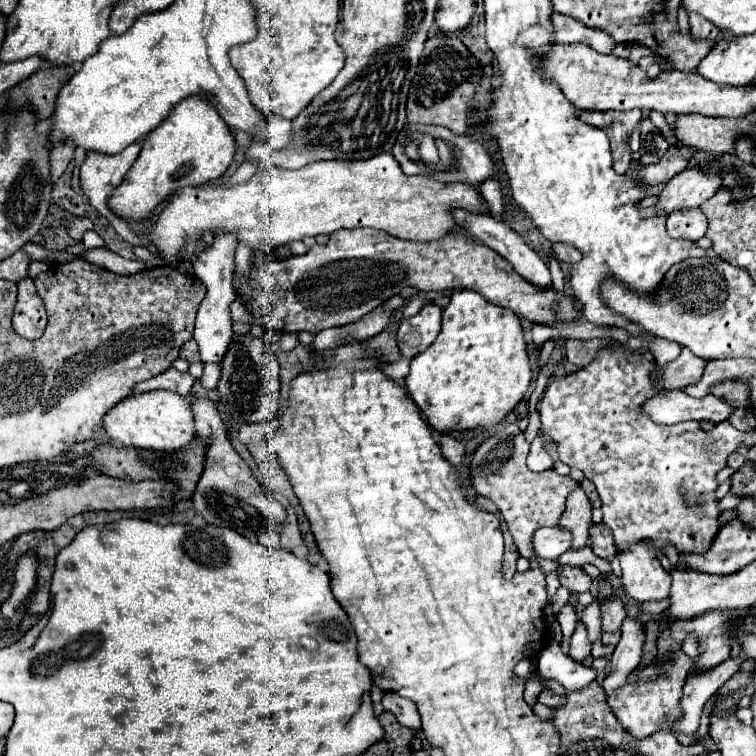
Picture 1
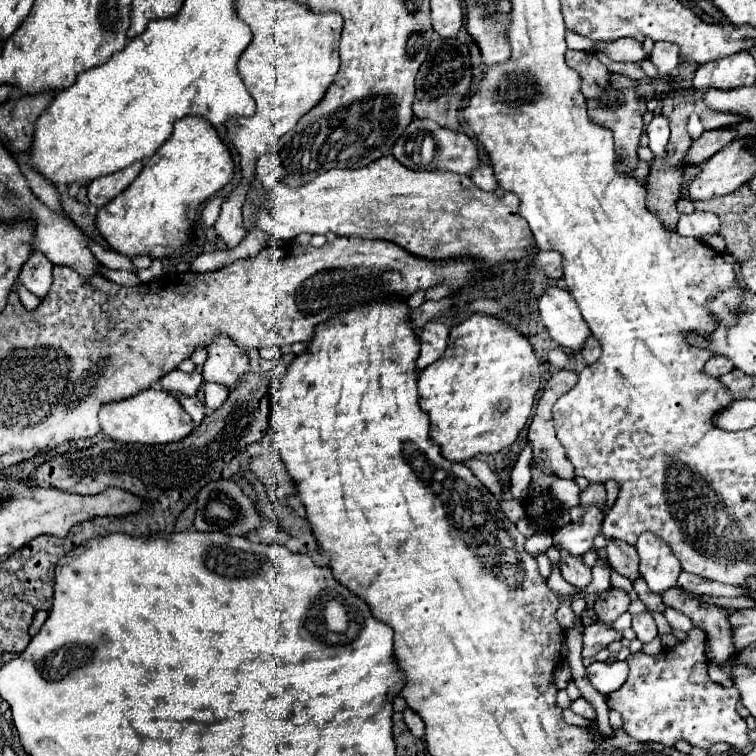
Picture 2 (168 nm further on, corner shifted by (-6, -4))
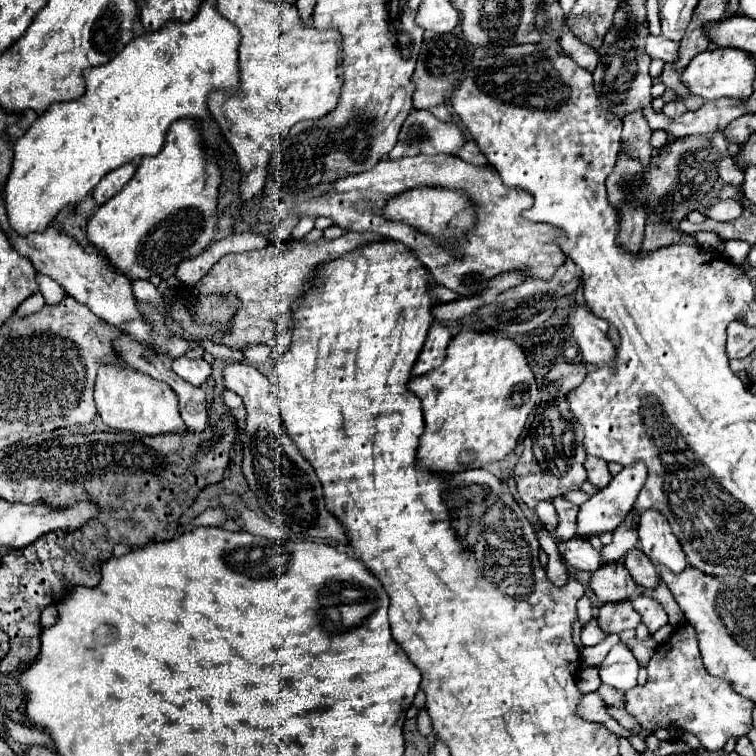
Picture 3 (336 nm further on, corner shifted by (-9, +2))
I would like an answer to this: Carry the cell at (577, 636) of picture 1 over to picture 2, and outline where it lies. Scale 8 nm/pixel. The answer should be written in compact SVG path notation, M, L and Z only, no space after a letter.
M594 622L586 626L582 634L582 646L584 646L582 658L594 658L600 650L604 650L614 640L622 640L622 634L616 632L610 624Z

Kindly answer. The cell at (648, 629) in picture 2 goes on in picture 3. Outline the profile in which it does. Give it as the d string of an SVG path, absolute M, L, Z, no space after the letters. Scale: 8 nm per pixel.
M639 596L639 598L631 600L631 604L639 612L641 622L649 628L651 634L655 634L661 626L667 624L667 614L665 614L665 610L661 608L661 604L657 600L647 598L647 596Z

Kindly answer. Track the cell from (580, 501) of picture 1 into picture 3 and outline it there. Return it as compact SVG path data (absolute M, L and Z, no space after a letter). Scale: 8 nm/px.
M589 456L585 460L585 470L587 470L587 480L595 486L595 488L603 488L609 484L609 480L613 478L607 470L607 462L603 462L601 458L593 458Z

